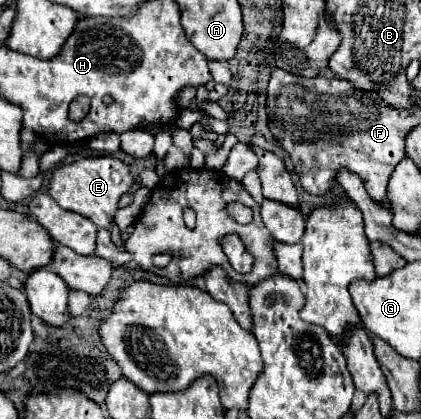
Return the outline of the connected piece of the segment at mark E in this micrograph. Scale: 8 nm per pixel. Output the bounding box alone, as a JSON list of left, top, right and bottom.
[47,154,135,228]

